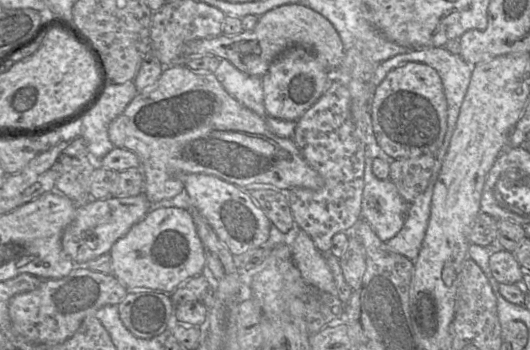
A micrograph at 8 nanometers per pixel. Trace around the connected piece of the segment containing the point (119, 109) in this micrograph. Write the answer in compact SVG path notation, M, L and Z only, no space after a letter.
M133 81L109 83L97 105L81 120L81 136L88 146L88 154L99 161L114 145L108 137L109 124L118 117L138 94Z

